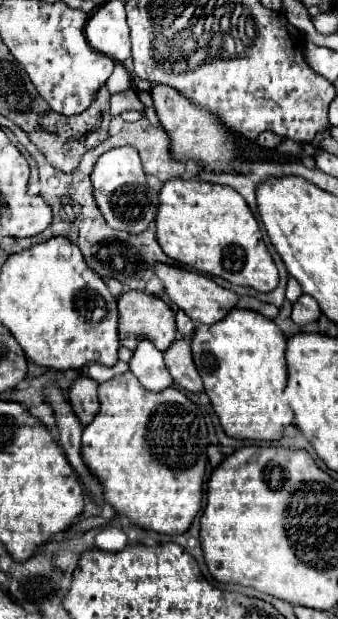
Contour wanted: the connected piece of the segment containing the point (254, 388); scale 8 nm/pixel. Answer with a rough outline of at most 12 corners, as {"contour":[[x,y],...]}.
{"contour":[[243,308],[191,352],[225,434],[281,438],[283,332]]}

